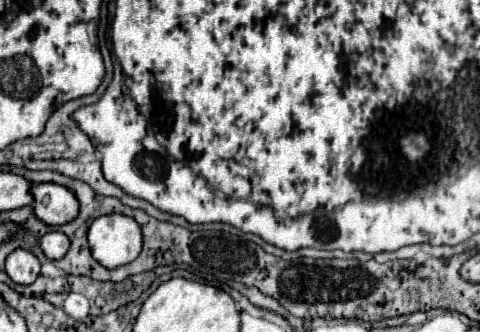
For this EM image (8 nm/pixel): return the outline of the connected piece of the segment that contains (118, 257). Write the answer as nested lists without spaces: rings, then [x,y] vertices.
[[[99,216],[89,226],[91,256],[105,268],[119,268],[133,262],[143,246],[141,228],[129,216]]]

